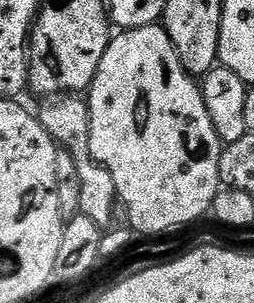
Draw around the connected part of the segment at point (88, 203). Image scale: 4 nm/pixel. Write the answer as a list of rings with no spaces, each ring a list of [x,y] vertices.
[[[80,94],[55,95],[44,100],[39,110],[43,129],[57,144],[58,148],[71,151],[75,157],[75,167],[79,169],[79,205],[80,214],[95,221],[95,225],[105,229],[113,219],[113,210],[118,210],[119,200],[115,181],[103,165],[99,165],[90,153],[91,125],[89,124],[89,104]]]

